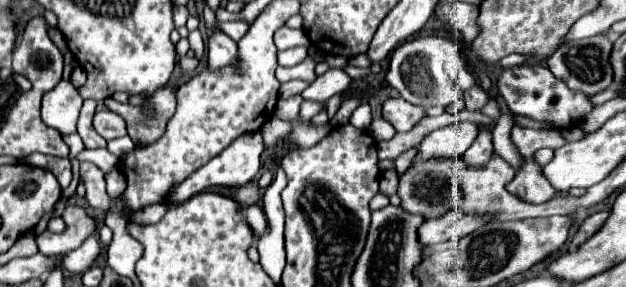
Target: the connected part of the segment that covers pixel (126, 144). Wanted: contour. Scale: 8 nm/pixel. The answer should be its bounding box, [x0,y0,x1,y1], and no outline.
[107,135,135,159]

